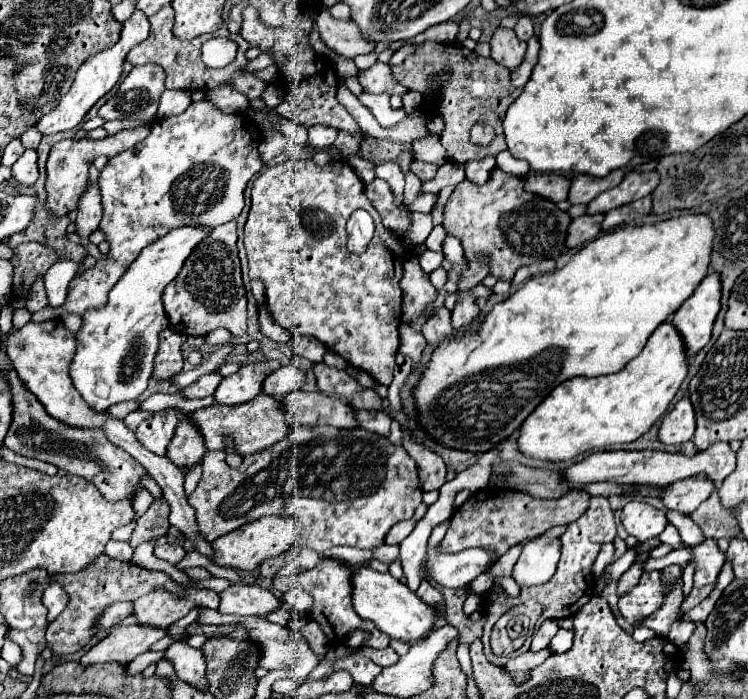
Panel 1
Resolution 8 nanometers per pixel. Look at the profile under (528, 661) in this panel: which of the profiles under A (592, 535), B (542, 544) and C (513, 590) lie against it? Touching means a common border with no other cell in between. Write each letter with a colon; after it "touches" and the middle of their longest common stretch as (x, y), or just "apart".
A: touches (517, 655)
B: apart
C: apart

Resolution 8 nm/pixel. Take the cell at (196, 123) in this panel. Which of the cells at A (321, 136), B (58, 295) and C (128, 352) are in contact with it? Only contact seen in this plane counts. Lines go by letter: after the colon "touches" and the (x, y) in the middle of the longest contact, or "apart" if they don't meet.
A: apart
B: touches (65, 295)
C: touches (139, 255)

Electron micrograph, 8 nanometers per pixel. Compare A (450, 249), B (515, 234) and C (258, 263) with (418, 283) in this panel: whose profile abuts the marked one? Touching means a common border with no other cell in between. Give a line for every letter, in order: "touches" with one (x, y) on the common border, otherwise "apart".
A: apart
B: apart
C: touches (400, 286)

